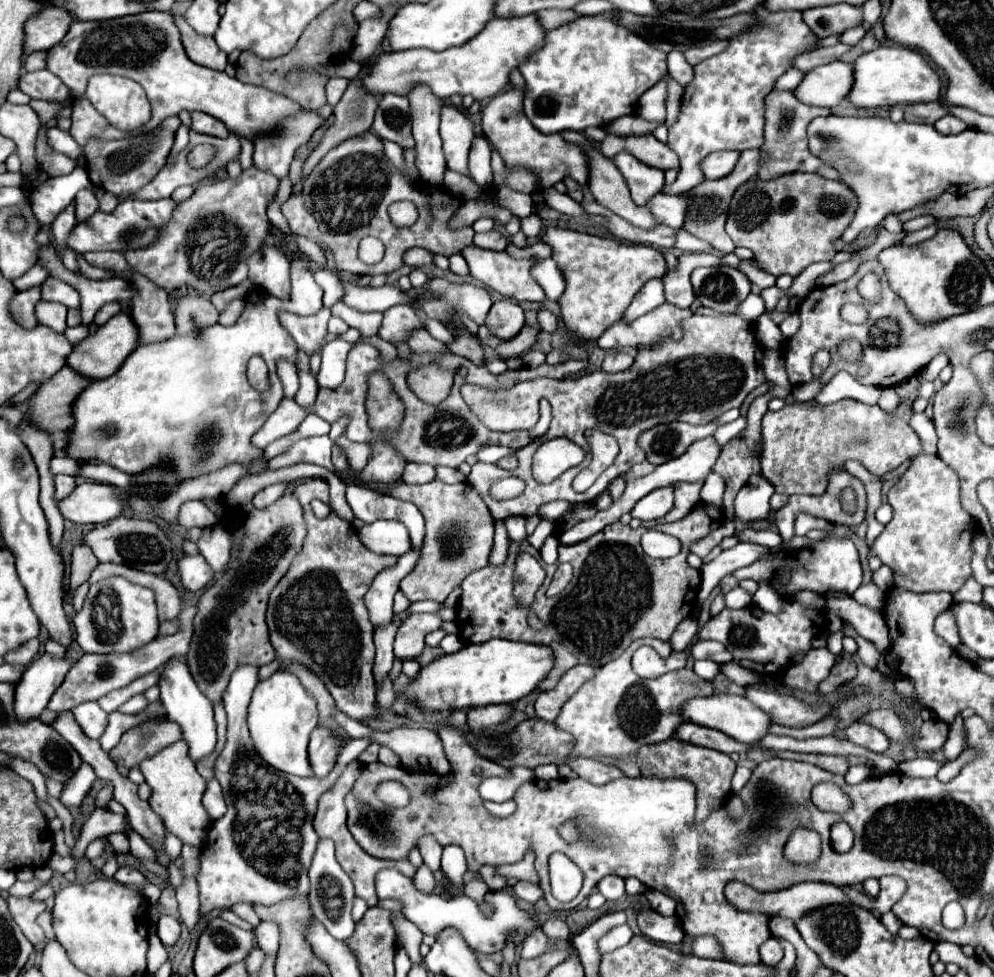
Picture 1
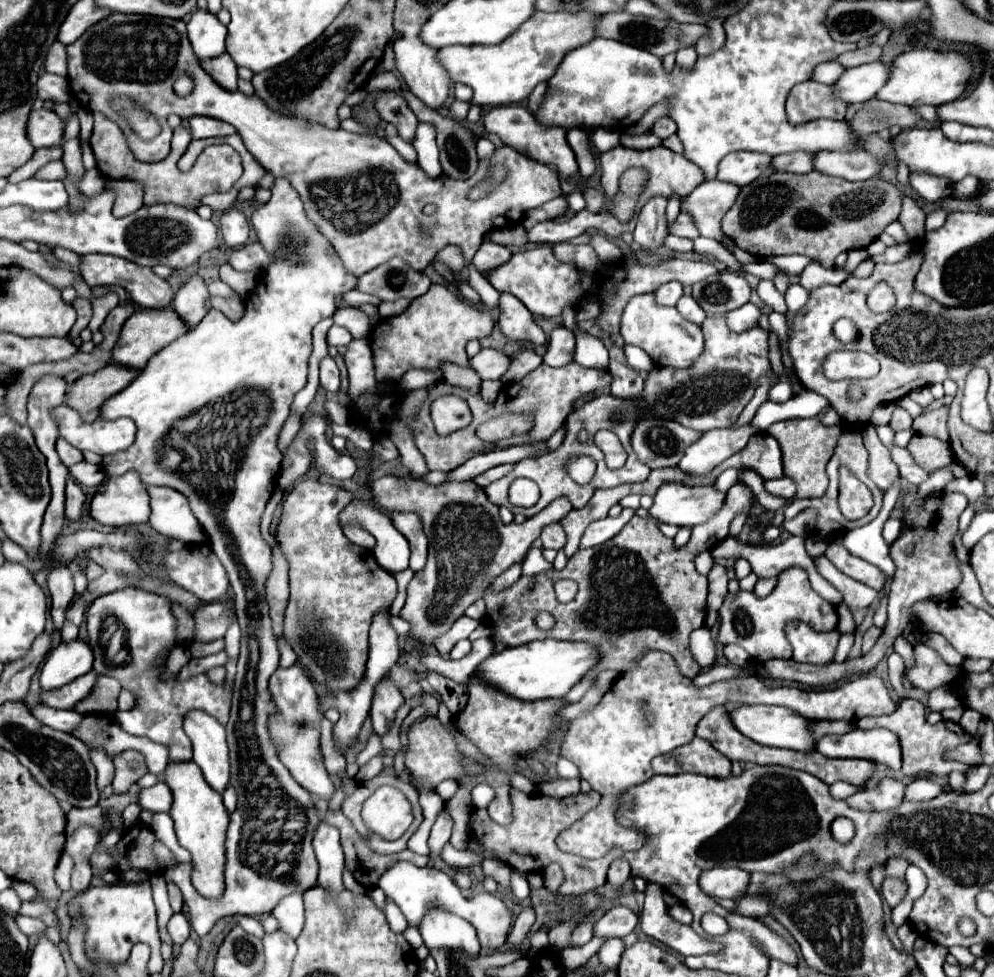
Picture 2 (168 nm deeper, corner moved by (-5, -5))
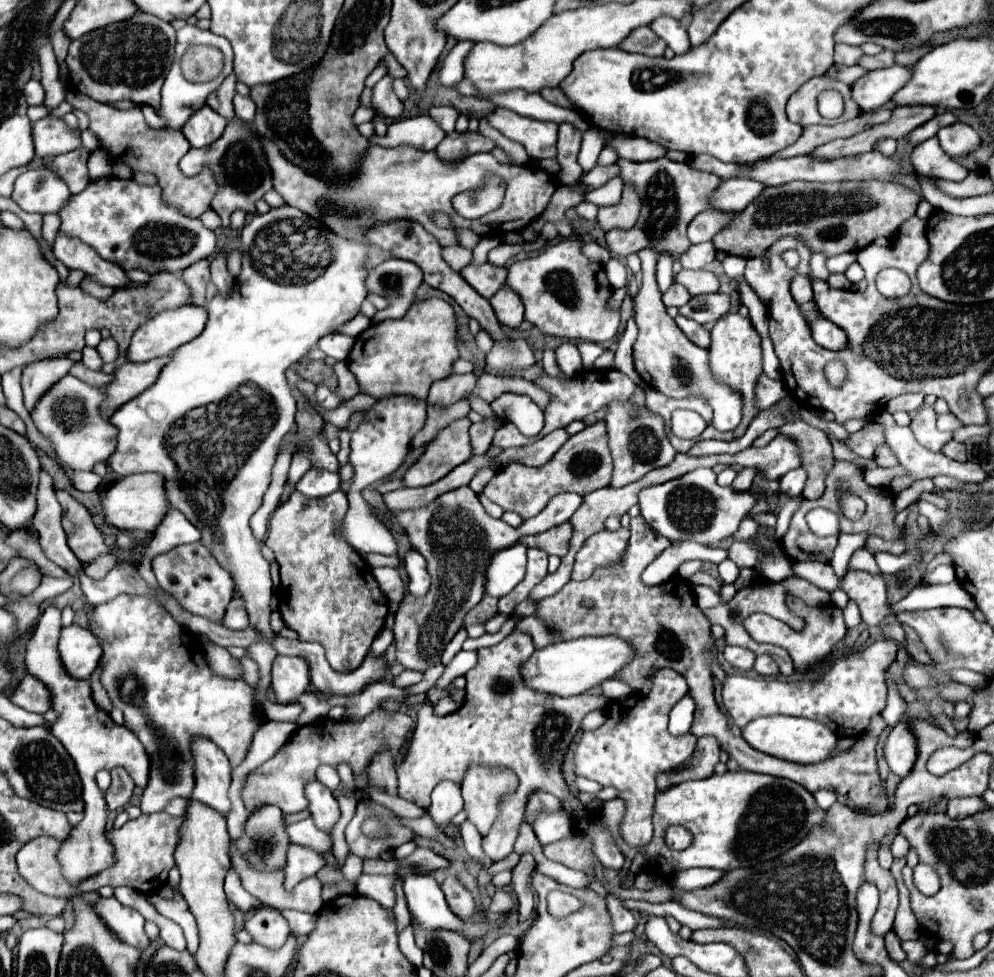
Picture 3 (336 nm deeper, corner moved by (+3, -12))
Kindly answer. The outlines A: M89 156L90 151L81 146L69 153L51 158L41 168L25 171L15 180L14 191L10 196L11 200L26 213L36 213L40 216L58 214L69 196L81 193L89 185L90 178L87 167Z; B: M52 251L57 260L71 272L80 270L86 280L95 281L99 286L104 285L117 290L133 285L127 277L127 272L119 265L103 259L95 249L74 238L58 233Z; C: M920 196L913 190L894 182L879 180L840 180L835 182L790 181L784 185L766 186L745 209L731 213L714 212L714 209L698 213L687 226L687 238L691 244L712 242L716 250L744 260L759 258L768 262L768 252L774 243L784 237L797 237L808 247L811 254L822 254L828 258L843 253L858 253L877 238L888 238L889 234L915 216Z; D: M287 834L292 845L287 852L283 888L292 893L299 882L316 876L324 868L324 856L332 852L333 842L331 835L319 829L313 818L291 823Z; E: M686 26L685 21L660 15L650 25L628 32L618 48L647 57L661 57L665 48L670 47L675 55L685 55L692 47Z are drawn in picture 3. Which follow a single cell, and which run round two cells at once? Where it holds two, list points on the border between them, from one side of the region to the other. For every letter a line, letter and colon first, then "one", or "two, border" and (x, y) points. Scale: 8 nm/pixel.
A: two, border (46, 163), (47, 167), (62, 180), (72, 193)
B: one
C: two, border (734, 215), (715, 233), (710, 241)
D: two, border (292, 844), (307, 846), (323, 856)
E: two, border (648, 25), (658, 35), (668, 46)

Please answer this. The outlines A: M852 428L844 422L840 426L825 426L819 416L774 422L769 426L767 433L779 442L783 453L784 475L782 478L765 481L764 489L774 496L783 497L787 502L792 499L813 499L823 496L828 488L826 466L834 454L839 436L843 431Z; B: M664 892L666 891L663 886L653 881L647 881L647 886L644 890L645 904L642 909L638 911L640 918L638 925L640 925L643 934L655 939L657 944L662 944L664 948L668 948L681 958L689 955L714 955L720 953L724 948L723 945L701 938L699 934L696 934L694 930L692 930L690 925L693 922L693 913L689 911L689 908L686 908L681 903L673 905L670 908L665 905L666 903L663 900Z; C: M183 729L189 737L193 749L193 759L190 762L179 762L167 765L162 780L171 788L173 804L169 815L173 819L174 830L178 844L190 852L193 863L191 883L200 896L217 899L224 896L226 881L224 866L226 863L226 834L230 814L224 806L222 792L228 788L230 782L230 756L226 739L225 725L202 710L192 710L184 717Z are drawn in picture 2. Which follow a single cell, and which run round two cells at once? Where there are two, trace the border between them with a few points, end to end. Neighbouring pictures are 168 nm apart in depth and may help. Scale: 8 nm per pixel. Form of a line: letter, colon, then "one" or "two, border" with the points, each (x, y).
A: two, border (783, 475), (790, 477), (795, 484), (794, 498)
B: two, border (669, 908), (667, 911), (680, 923), (689, 925)
C: two, border (192, 760), (200, 770), (204, 780), (221, 793)

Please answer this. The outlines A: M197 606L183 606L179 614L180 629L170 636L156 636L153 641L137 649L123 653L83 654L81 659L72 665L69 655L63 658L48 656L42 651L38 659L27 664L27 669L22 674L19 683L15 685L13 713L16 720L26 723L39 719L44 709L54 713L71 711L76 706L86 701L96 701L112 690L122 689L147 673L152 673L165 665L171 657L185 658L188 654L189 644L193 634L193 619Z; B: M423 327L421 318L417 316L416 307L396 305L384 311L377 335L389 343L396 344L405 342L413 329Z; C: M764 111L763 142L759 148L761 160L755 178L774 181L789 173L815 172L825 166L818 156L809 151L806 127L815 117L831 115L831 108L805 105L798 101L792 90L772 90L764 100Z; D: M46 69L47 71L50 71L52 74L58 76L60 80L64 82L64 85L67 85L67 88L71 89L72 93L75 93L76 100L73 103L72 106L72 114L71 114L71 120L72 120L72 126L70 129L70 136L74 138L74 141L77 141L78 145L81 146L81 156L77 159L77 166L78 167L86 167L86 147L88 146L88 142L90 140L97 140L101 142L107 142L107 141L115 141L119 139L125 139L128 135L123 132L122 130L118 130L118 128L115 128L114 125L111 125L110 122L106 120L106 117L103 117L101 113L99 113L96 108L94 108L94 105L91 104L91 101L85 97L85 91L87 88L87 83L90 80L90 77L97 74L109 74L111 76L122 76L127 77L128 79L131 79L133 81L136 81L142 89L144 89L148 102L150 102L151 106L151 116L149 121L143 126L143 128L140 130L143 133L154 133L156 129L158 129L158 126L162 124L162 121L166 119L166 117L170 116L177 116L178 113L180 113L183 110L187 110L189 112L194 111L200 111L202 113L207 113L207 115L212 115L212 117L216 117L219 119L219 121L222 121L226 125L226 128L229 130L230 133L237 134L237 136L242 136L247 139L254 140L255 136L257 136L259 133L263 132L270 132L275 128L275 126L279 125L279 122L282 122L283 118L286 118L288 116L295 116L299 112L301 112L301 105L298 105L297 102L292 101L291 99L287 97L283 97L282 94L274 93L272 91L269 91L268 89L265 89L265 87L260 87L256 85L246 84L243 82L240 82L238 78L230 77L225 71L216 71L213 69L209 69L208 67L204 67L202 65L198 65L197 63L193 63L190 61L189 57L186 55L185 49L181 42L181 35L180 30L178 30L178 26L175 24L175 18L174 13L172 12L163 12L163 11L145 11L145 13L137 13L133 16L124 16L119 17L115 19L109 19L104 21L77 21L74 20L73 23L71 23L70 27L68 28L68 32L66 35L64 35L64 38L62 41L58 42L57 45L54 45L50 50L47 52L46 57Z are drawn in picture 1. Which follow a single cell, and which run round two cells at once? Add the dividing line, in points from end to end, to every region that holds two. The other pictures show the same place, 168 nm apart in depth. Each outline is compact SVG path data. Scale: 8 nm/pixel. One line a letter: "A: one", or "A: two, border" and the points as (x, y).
A: two, border (72, 665), (51, 694), (47, 706)
B: one
C: one
D: one

